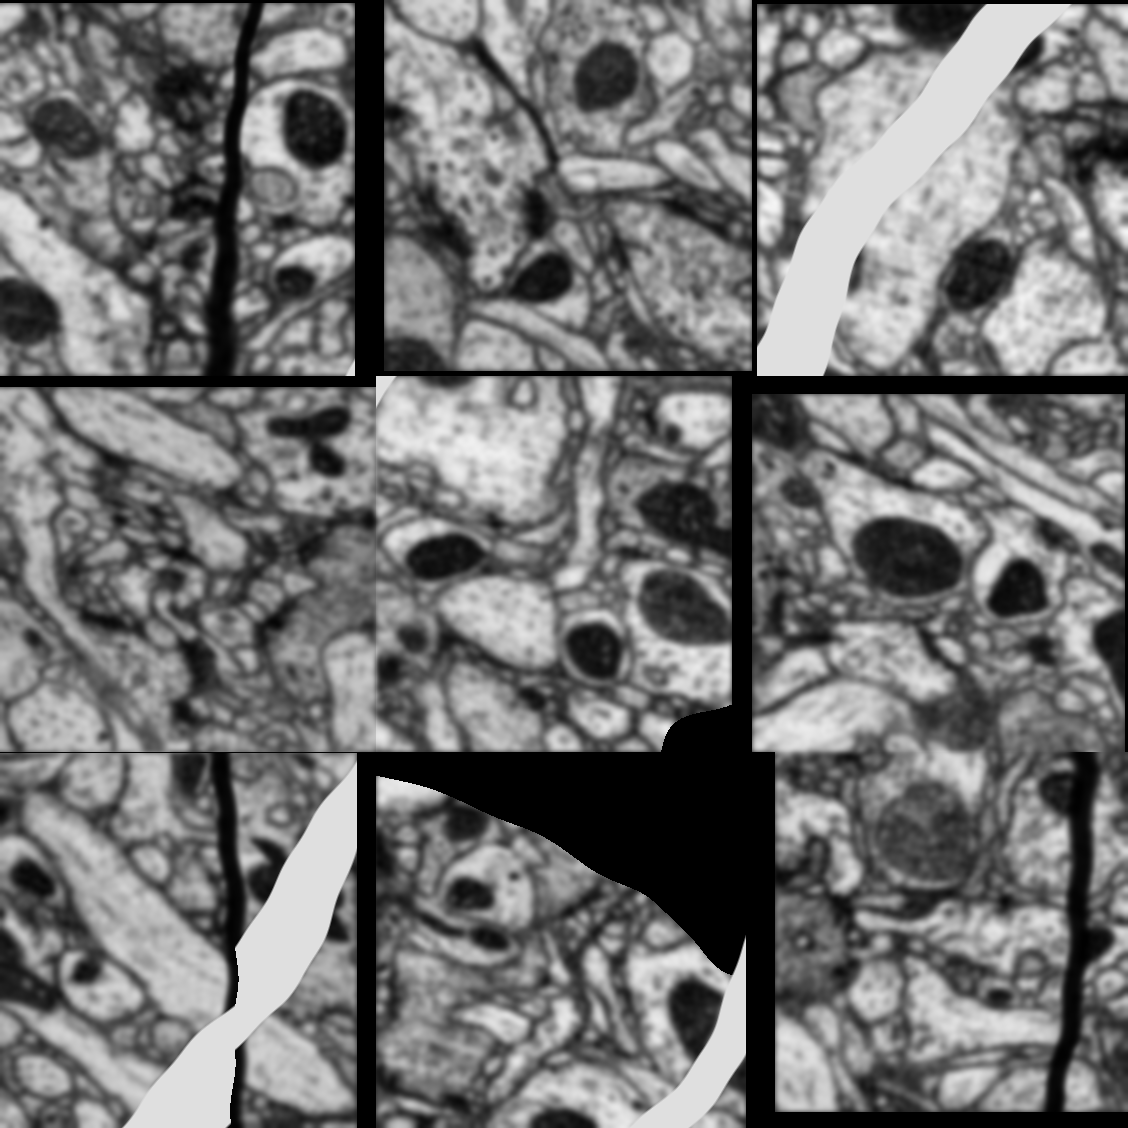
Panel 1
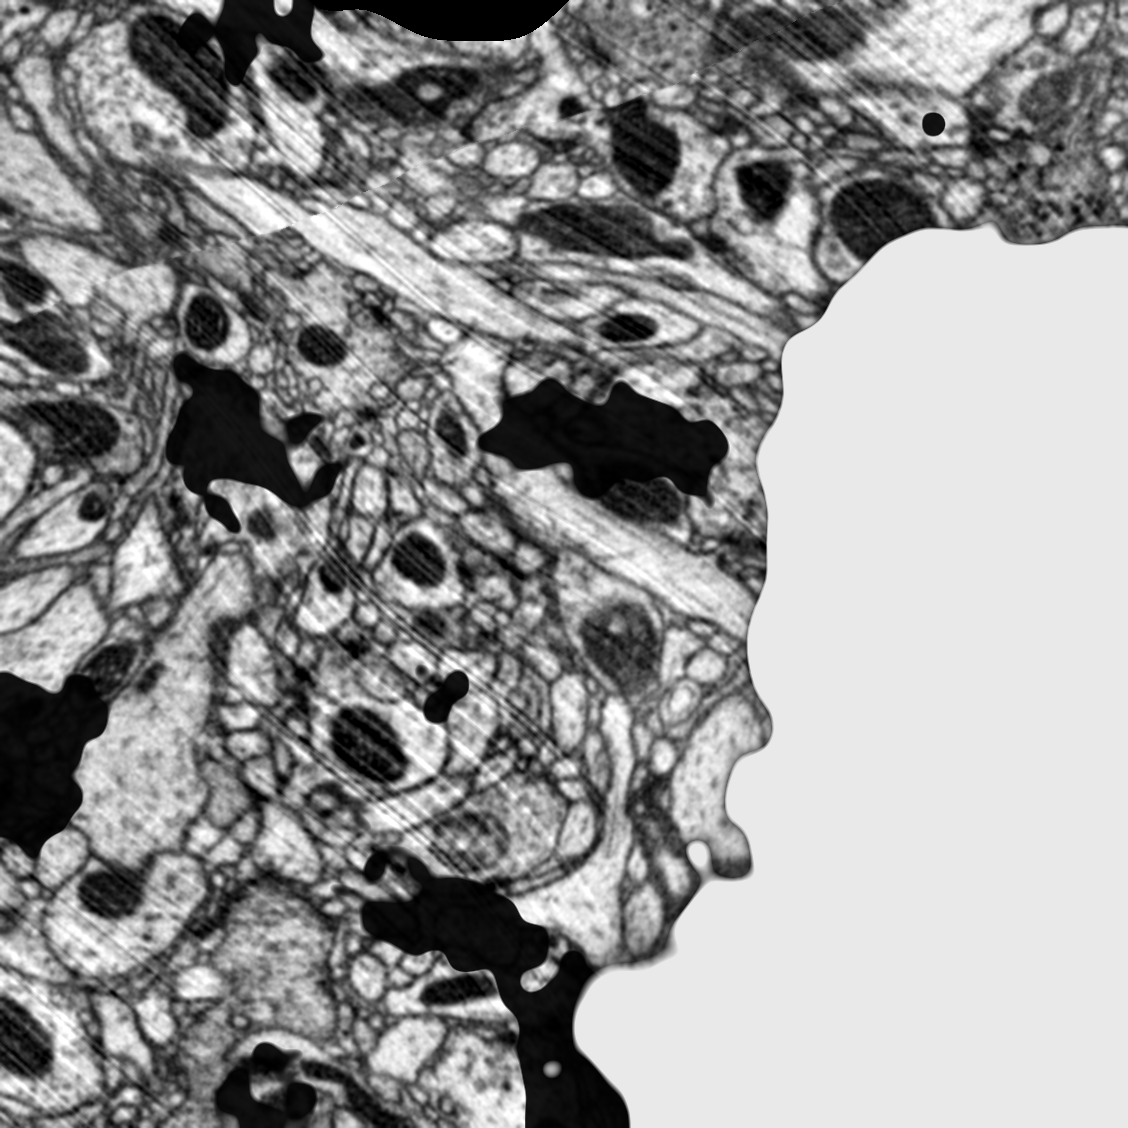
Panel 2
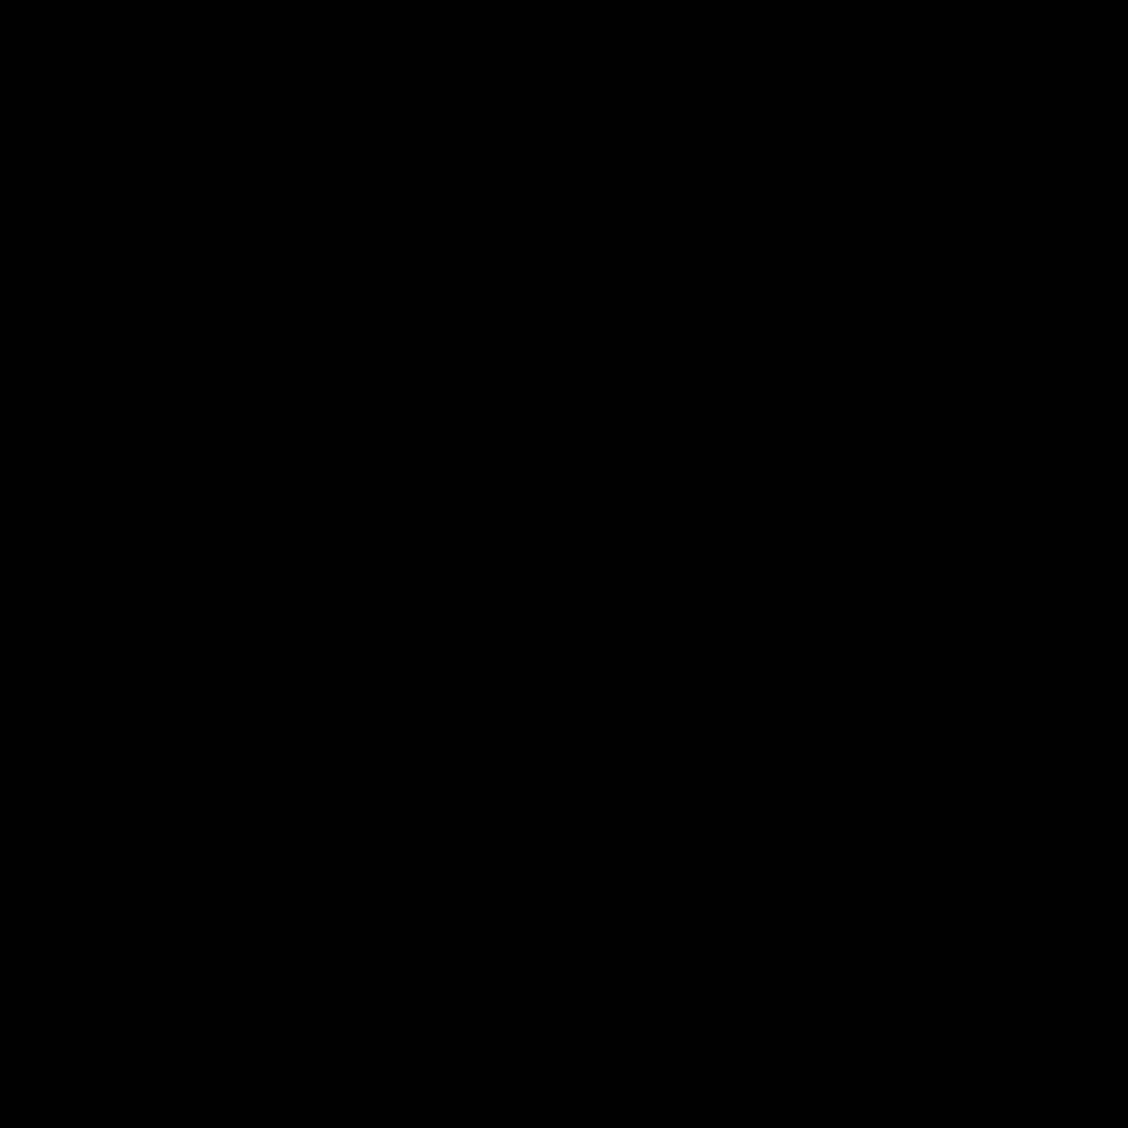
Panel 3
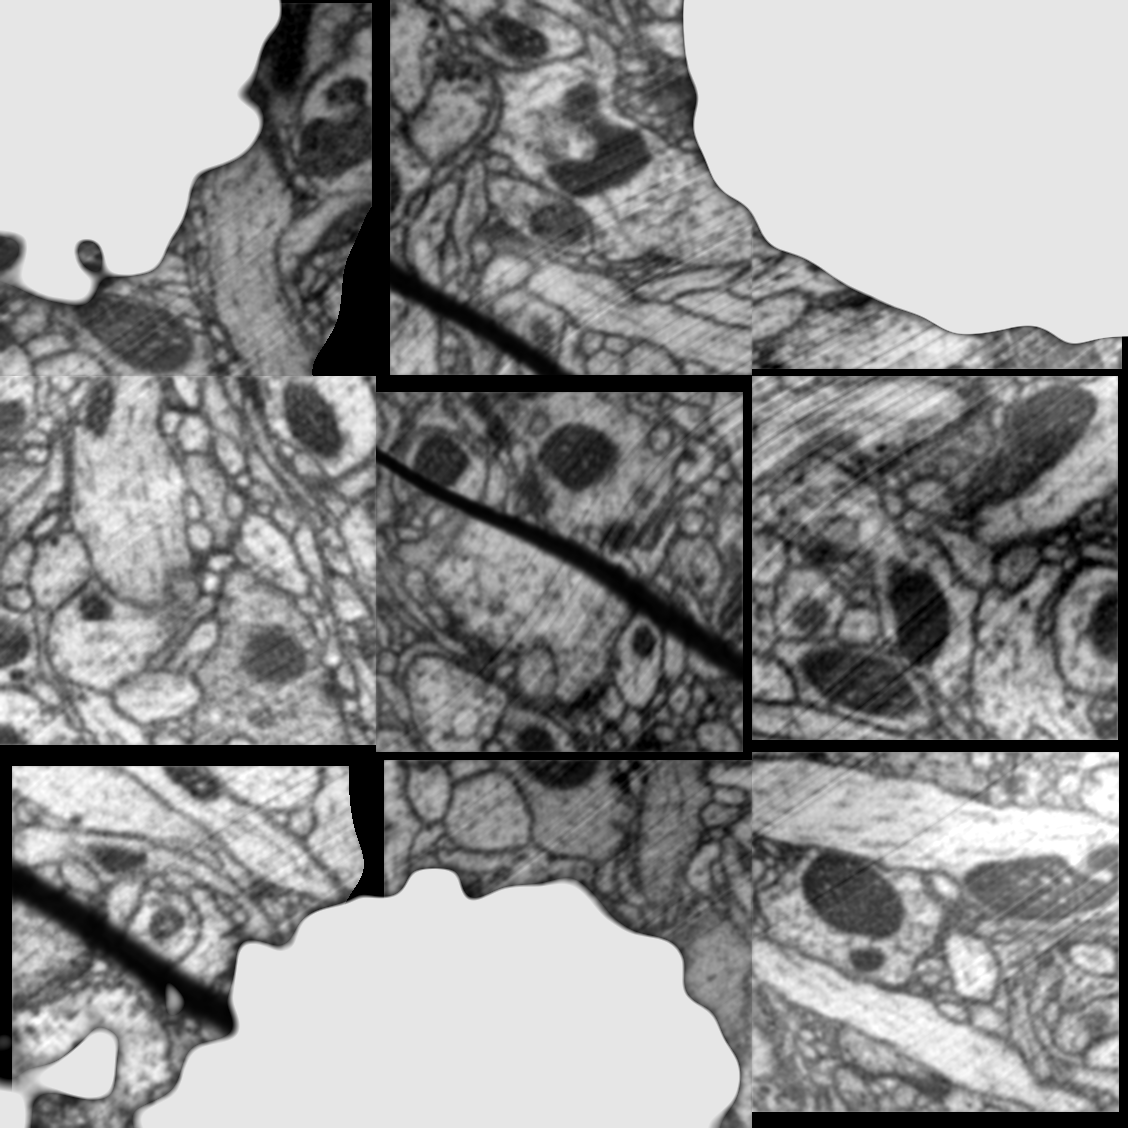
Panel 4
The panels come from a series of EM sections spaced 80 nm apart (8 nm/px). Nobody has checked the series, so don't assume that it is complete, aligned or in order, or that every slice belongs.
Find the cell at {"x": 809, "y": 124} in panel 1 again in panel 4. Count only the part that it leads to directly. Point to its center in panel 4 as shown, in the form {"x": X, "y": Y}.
{"x": 208, "y": 477}

